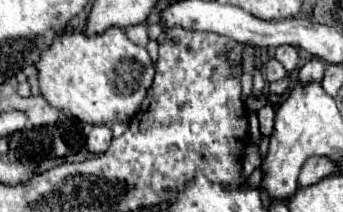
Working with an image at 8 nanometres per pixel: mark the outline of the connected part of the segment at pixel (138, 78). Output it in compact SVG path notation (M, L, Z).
M109 28L107 32L97 34L97 36L87 36L85 32L65 32L65 34L57 36L57 38L53 40L53 46L51 46L49 50L45 50L45 54L41 54L41 58L39 58L39 62L37 62L37 70L39 70L39 86L41 86L43 98L45 98L53 108L67 110L67 112L71 112L75 118L79 118L79 120L85 122L85 124L113 124L113 122L119 122L119 120L129 120L129 118L139 110L139 106L141 106L141 102L143 102L143 98L145 98L149 86L153 84L153 74L155 74L155 66L153 66L149 54L147 54L147 50L141 48L141 46L137 46L137 44L133 44L133 42L125 36L125 30L119 30L119 28Z

